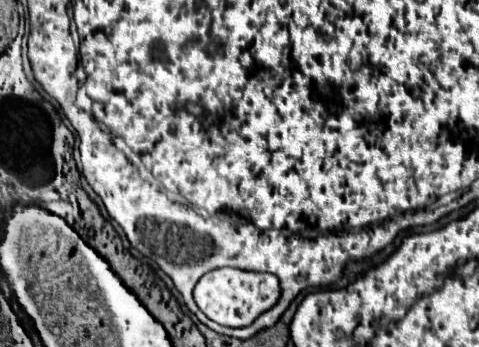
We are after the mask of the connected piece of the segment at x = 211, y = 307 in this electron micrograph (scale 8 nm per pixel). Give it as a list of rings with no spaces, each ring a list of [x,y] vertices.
[[[218,268],[204,274],[196,288],[194,300],[198,308],[214,322],[230,328],[244,328],[250,326],[262,312],[270,310],[270,306],[280,296],[278,278],[264,272],[246,272],[238,268]]]

